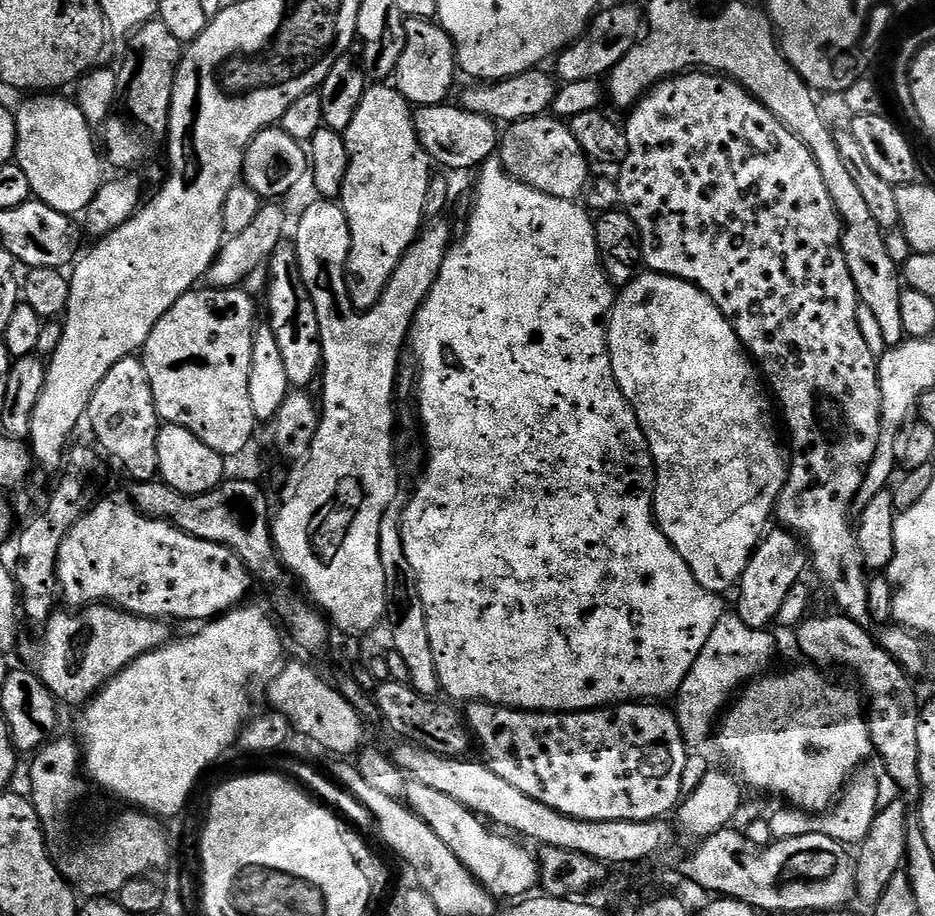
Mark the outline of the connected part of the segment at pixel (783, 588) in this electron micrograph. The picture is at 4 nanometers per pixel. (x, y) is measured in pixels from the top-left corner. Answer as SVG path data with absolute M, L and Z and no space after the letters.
M788 530L769 531L756 547L756 552L742 574L738 591L735 593L737 596L734 611L746 625L767 629L768 623L771 625L782 610L786 594L790 593L795 583L802 580L804 567L807 569L809 564L810 557L799 536Z

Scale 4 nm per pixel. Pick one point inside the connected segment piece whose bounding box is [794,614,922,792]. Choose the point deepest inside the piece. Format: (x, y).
(893, 714)

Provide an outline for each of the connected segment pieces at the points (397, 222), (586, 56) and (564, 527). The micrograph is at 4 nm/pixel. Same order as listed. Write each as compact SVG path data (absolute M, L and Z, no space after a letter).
M378 82L367 87L352 122L342 134L348 154L346 178L340 195L344 222L350 226L351 234L348 292L352 305L360 311L369 311L381 300L387 282L424 224L424 200L432 177L432 159L416 136L412 113L411 105L393 85Z
M620 4L617 8L606 8L597 11L592 17L583 36L573 40L555 57L554 76L561 85L587 80L599 81L607 77L612 68L618 66L618 62L622 62L622 58L626 58L626 54L630 54L632 47L639 41L646 24L641 9L639 12L632 4Z
M499 158L487 160L478 169L480 177L476 180L476 205L472 208L472 217L468 220L468 233L451 245L448 256L442 262L439 279L433 284L424 304L418 310L416 320L412 323L410 348L416 351L416 360L420 363L420 420L424 423L422 436L426 441L426 471L424 481L411 493L408 505L402 518L402 542L406 546L406 558L410 558L410 566L414 566L416 585L422 598L422 606L426 610L426 626L430 630L430 646L434 650L434 666L438 666L440 687L443 695L453 696L463 702L485 700L488 704L501 704L507 708L520 708L524 712L581 712L587 708L603 708L617 702L656 702L659 696L675 697L682 686L683 679L690 673L695 659L701 654L706 640L717 626L718 620L726 611L723 595L706 590L694 578L690 566L674 550L666 534L656 523L654 497L656 495L656 467L648 449L646 438L640 429L638 418L630 406L630 402L622 394L618 382L614 378L614 370L608 353L608 333L606 317L611 313L614 303L614 285L604 273L600 265L598 242L596 241L596 225L593 217L588 217L586 209L576 200L558 198L550 194L542 194L542 190L534 190L528 184L514 179L504 170Z

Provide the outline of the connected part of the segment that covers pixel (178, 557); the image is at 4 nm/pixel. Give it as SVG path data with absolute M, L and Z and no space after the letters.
M127 495L97 499L68 531L58 550L56 577L60 579L63 603L65 600L73 604L68 605L73 609L83 610L90 604L106 604L129 612L131 616L145 616L148 620L161 622L214 620L241 607L249 599L248 591L254 585L252 573L242 558L234 554L234 550L214 542L202 542L202 538L194 538L170 522L142 514Z

